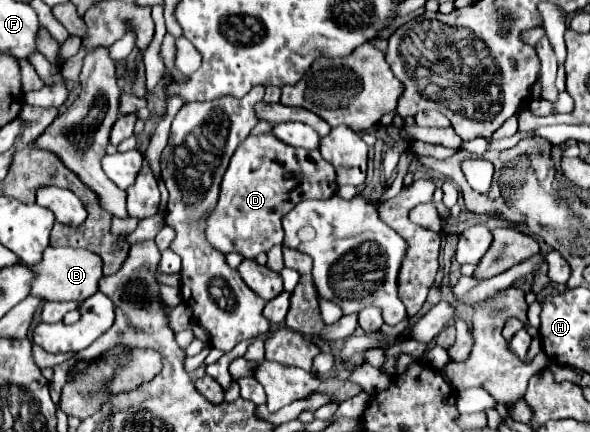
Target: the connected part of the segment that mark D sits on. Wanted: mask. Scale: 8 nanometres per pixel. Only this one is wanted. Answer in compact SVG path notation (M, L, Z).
M274 134L248 136L230 160L224 174L220 200L208 216L206 236L224 254L240 252L246 258L256 258L272 246L282 244L282 218L302 200L330 198L338 190L332 164L320 158L318 150L292 148Z

